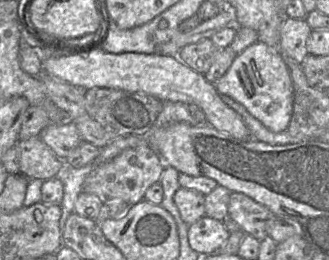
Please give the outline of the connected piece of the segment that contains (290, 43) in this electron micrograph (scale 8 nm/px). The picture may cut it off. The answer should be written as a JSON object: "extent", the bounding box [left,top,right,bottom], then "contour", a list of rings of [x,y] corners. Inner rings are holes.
{"extent":[280,18,312,63],"contour":[[[286,18],[280,29],[282,52],[301,63],[308,55],[306,42],[311,32],[312,29],[305,18]]]}

